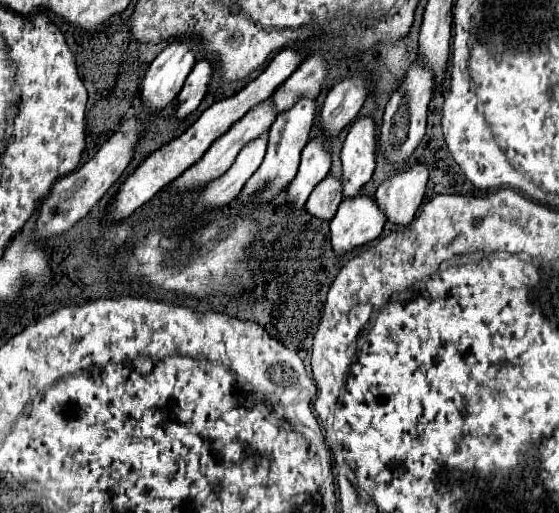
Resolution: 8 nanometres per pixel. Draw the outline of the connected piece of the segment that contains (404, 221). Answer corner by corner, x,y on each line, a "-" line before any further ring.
414,163
408,169
396,171
376,191
378,205
384,207
388,221
396,225
408,225
424,197
428,183
428,165

